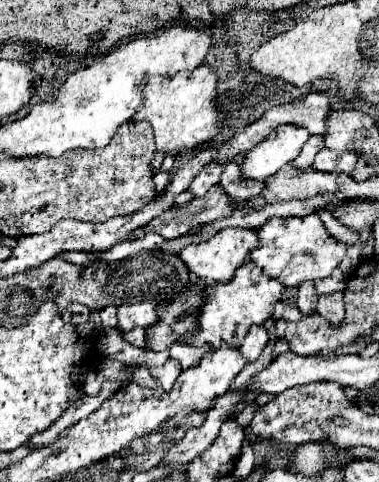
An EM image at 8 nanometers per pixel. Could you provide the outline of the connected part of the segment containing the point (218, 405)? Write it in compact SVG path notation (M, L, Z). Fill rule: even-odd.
M223 394L221 398L217 398L217 402L213 404L213 408L209 410L207 420L199 426L199 428L189 428L185 432L185 438L181 442L177 442L169 454L165 454L165 458L159 462L159 466L183 466L189 464L197 454L201 454L203 450L207 450L211 446L211 442L215 440L215 436L219 434L219 428L223 424L223 420L227 418L227 414L231 412L233 404L239 402L239 396L229 396Z

